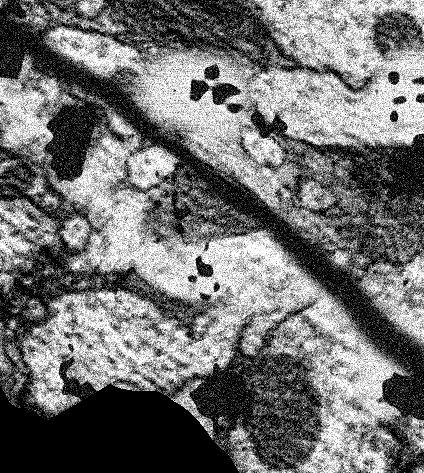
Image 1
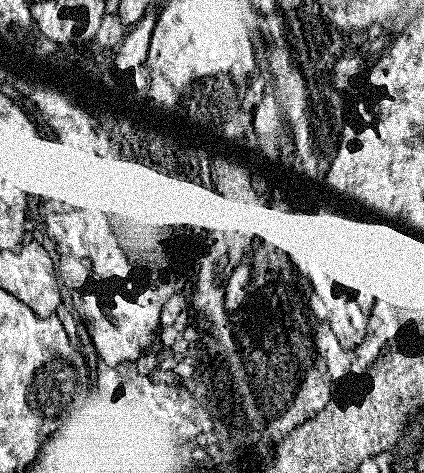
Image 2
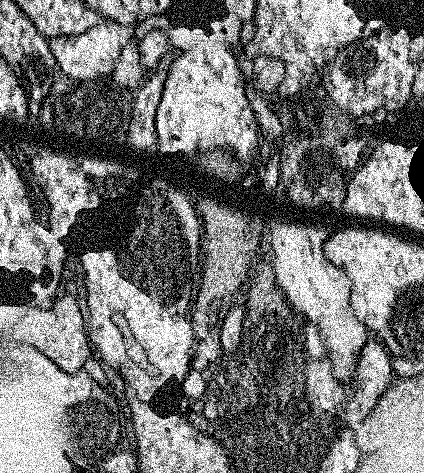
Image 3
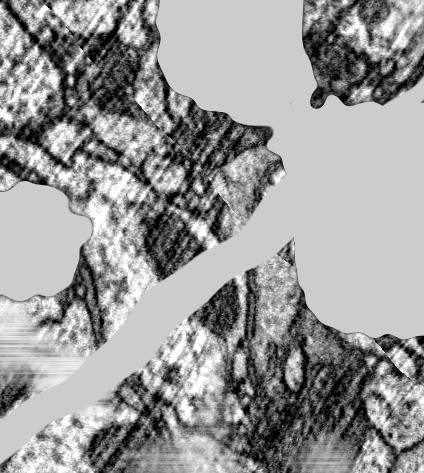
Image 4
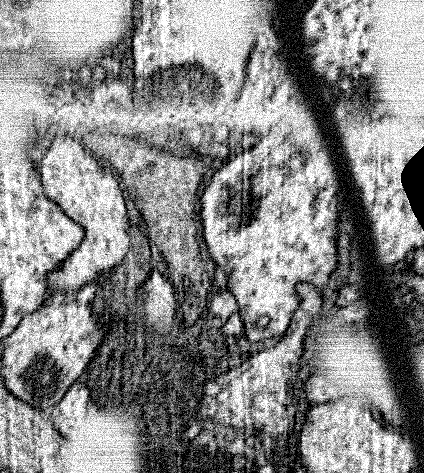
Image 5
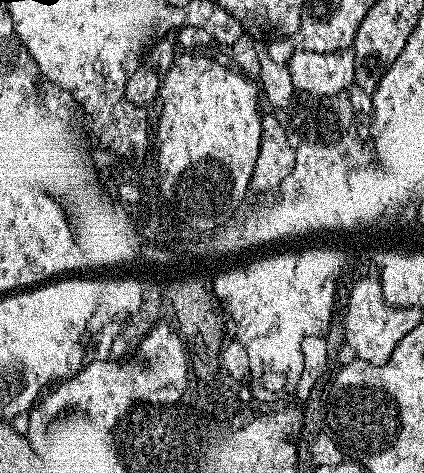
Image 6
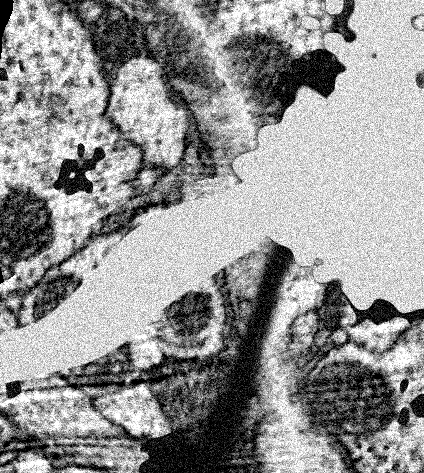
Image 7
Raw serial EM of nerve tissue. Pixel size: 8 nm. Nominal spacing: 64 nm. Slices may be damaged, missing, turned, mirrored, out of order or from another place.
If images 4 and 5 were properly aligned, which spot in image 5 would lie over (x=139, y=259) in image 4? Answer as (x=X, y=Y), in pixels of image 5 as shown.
(x=290, y=199)

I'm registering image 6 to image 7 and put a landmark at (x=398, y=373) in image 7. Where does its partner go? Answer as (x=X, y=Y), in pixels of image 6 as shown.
(x=406, y=382)

